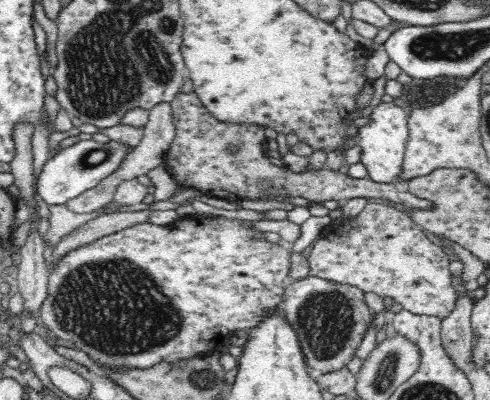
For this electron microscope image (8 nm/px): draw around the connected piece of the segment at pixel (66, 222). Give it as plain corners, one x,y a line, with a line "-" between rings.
109,202
102,205
98,210
84,214
69,211
64,204
50,207
50,222
46,232
42,235
44,245
48,245
53,250
59,245
59,241
65,235
69,235
75,229
79,229
81,225
85,225
91,219
97,219
105,211
121,211
123,207
125,205
117,204
117,202

